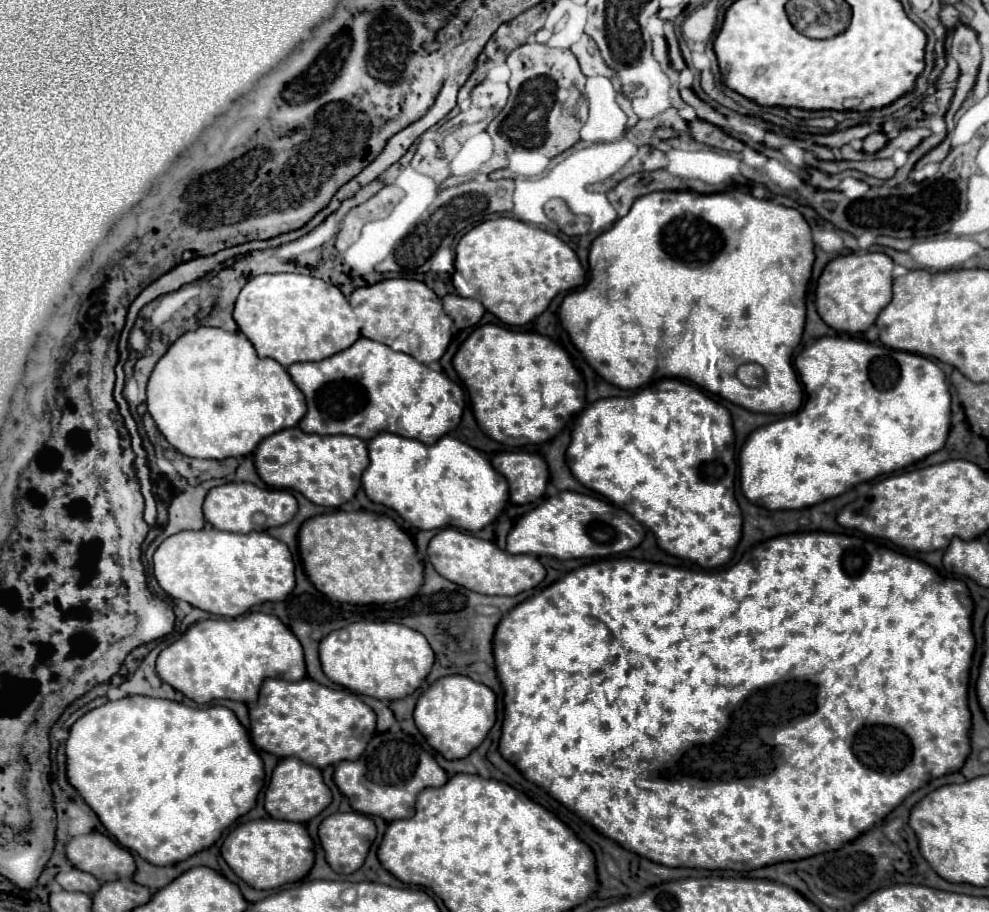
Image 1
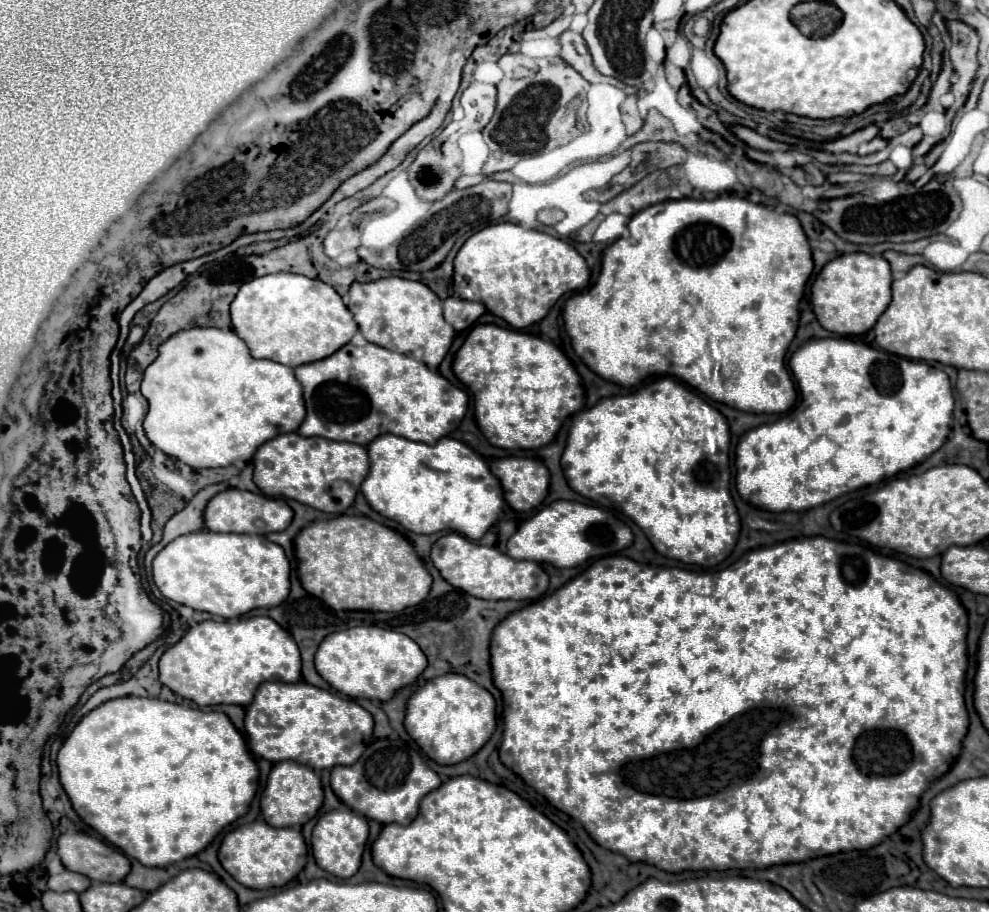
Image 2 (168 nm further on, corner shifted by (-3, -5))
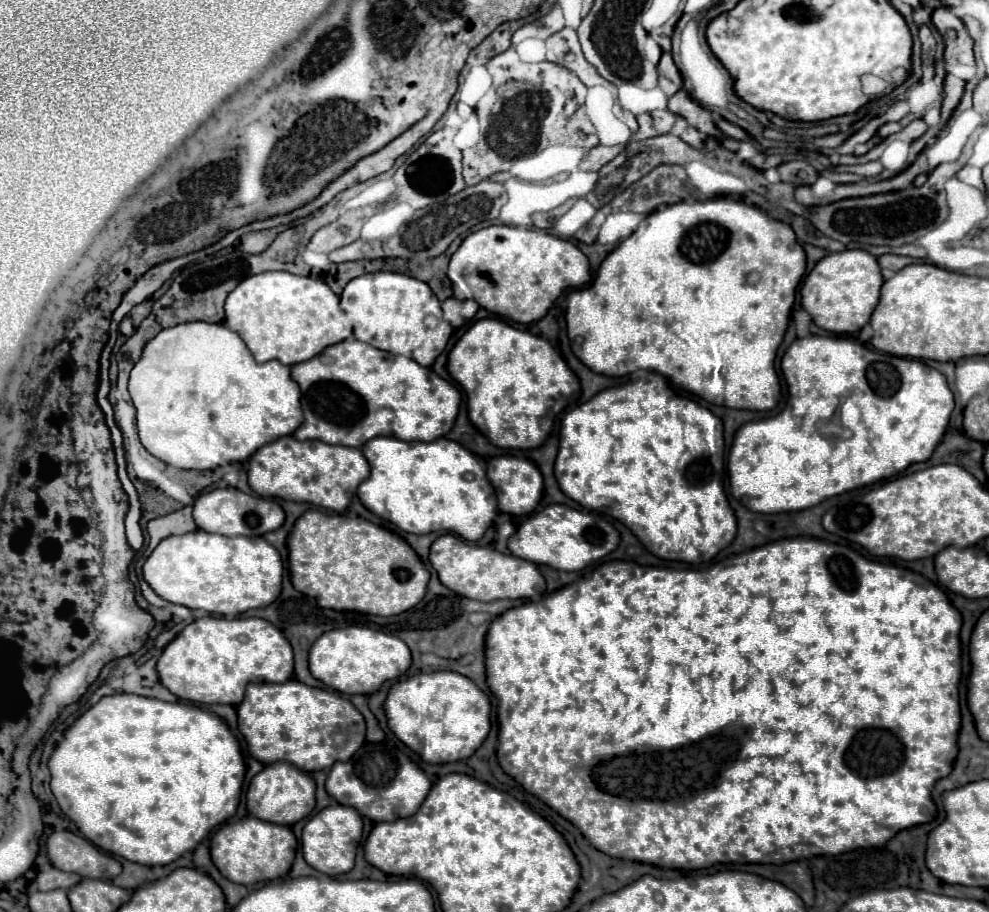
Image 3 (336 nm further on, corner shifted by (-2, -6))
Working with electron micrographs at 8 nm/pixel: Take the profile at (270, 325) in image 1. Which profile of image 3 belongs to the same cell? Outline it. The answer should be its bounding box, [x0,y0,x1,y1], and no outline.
[223,271,353,367]

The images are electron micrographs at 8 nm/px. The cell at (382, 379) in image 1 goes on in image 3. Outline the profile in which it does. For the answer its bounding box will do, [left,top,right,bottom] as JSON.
[291,334,461,449]

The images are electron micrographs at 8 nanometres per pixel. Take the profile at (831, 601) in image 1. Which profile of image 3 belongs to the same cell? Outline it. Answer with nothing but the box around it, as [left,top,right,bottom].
[485,537,961,869]

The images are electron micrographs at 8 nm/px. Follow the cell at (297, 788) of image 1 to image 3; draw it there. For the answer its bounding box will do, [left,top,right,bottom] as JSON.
[247,763,315,825]

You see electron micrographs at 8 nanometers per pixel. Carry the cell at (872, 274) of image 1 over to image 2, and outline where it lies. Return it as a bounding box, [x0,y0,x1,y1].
[812,252,892,336]

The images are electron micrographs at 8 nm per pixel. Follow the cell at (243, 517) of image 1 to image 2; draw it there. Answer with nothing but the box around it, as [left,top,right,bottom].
[204,488,294,534]

